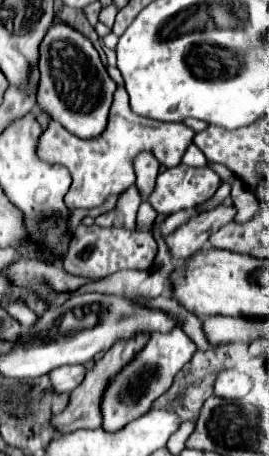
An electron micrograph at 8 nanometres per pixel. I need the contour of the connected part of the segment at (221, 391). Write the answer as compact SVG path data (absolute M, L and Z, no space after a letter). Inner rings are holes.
M225 369L215 379L215 395L223 399L241 399L251 389L251 379L235 369Z

